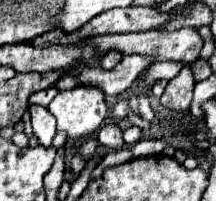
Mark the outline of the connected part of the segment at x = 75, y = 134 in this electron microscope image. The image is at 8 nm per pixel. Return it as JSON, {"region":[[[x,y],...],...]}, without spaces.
{"region":[[[76,87],[60,91],[50,101],[48,111],[56,117],[60,131],[66,131],[68,137],[78,139],[92,135],[102,125],[108,107],[100,89]]]}

